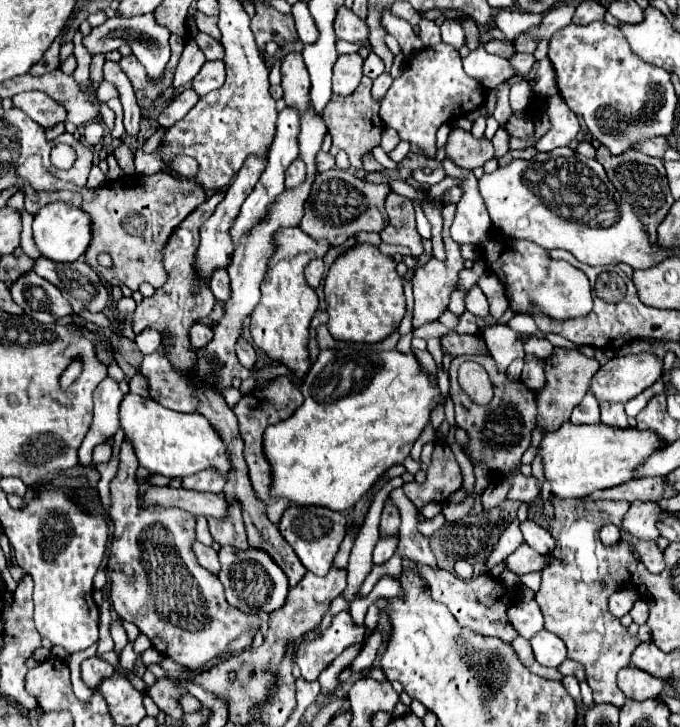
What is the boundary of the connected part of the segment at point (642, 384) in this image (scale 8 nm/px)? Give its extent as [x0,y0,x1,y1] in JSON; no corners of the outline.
[590,353,662,403]

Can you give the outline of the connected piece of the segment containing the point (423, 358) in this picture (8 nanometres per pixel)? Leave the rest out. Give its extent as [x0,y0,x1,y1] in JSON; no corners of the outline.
[412,351,436,379]

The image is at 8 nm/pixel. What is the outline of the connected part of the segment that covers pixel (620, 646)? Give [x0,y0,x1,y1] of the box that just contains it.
[528,497,662,707]

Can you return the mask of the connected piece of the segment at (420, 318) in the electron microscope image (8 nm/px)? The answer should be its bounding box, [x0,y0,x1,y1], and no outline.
[412,203,464,329]

